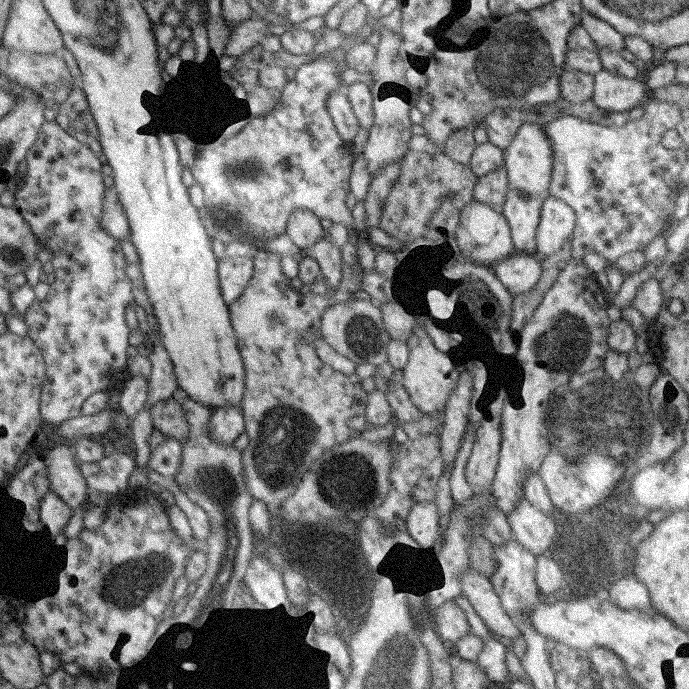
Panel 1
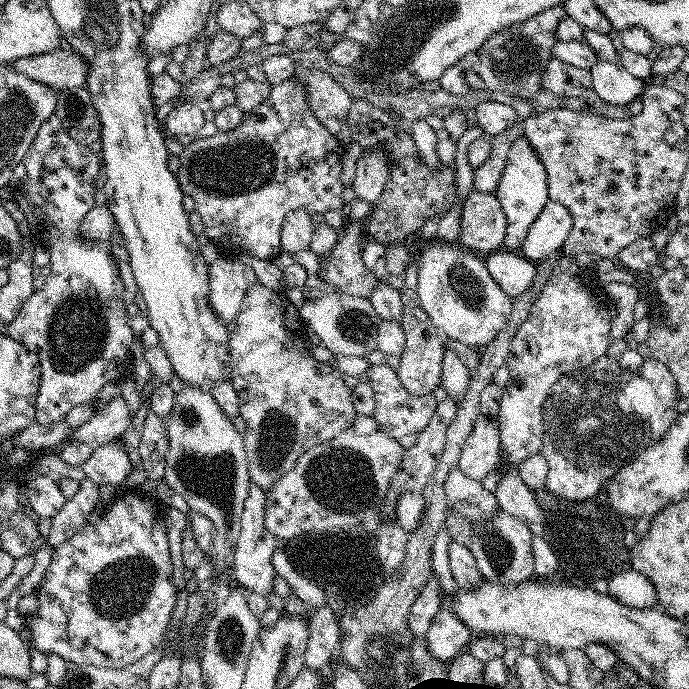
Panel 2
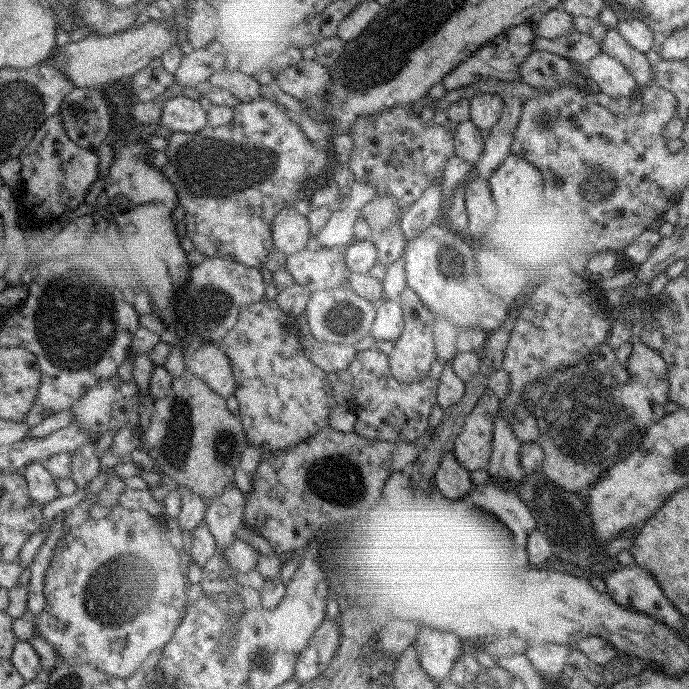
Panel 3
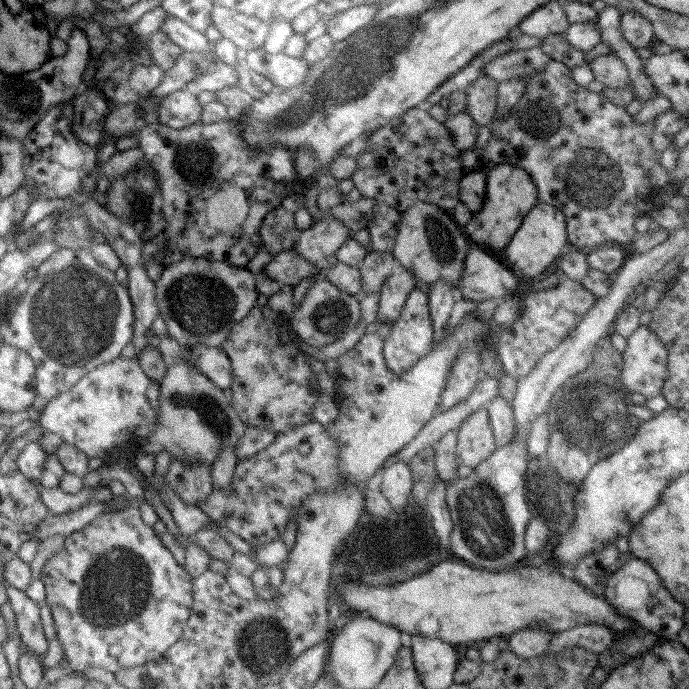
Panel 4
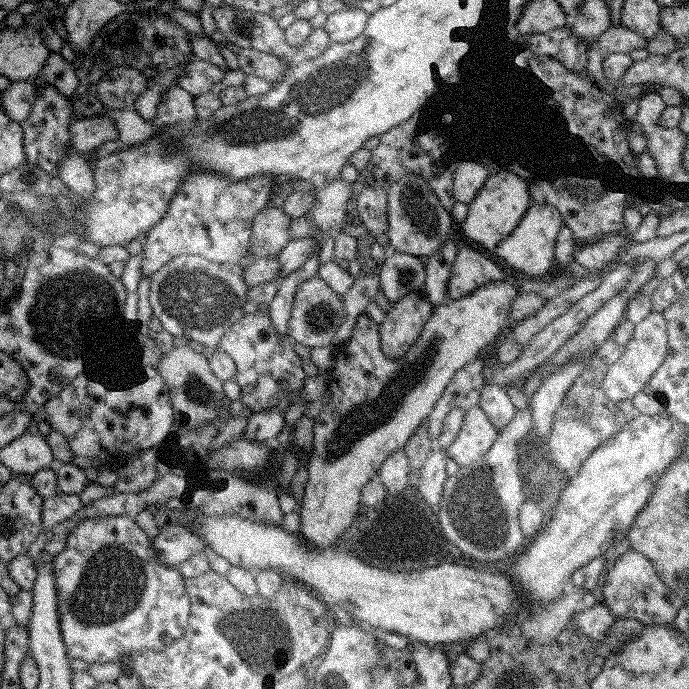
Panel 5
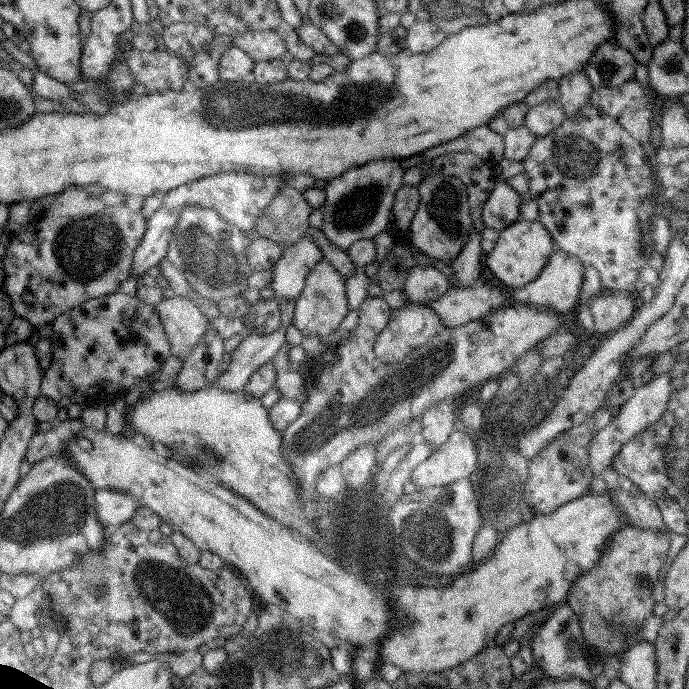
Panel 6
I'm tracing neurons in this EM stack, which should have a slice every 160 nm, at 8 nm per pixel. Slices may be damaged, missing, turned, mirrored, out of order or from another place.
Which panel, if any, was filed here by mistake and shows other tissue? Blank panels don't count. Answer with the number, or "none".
none

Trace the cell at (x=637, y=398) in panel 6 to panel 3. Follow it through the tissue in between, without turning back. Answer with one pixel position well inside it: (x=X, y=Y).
(x=646, y=366)

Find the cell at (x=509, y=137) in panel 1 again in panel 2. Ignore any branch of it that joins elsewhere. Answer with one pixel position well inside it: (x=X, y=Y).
(x=497, y=118)

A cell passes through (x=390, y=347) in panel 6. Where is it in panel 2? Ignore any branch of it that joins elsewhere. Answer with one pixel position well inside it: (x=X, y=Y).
(x=421, y=365)

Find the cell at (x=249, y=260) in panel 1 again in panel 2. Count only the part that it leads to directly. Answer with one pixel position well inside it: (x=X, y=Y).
(x=229, y=279)

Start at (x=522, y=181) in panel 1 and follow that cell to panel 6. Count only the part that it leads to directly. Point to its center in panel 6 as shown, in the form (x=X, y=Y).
(x=522, y=250)

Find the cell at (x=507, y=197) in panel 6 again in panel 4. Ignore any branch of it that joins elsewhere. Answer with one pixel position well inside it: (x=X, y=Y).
(x=472, y=189)

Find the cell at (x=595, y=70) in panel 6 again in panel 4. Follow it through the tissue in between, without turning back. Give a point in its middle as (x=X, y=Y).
(x=550, y=20)

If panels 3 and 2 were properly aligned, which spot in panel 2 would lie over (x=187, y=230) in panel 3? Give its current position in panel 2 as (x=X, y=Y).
(x=187, y=230)

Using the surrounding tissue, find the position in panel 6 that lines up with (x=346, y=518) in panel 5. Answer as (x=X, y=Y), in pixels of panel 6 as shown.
(x=303, y=513)

